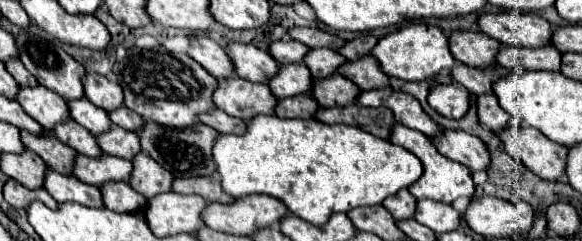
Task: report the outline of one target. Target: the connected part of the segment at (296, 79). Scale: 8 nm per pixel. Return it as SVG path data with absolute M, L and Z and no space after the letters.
M303 63L281 67L279 75L269 81L269 87L277 99L295 97L297 93L311 93L311 85L313 85L311 71Z

